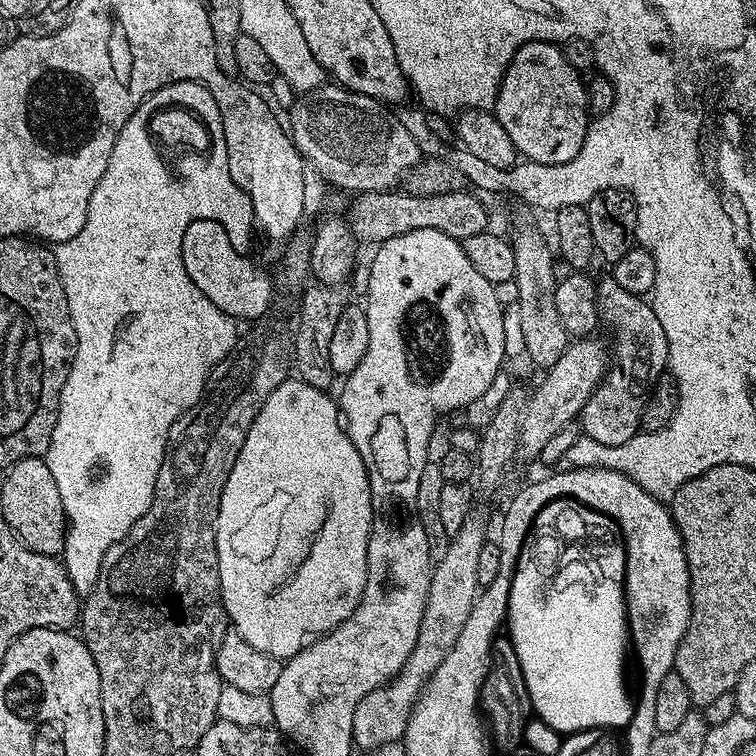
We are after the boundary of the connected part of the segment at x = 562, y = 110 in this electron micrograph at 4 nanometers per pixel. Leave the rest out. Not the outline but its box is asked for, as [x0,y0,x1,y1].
[492,41,590,165]

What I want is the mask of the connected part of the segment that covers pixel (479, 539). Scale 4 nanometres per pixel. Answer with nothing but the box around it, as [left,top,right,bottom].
[352,522,486,749]

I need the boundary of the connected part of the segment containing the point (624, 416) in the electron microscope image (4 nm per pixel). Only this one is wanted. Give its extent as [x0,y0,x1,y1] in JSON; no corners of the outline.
[578,274,668,446]

